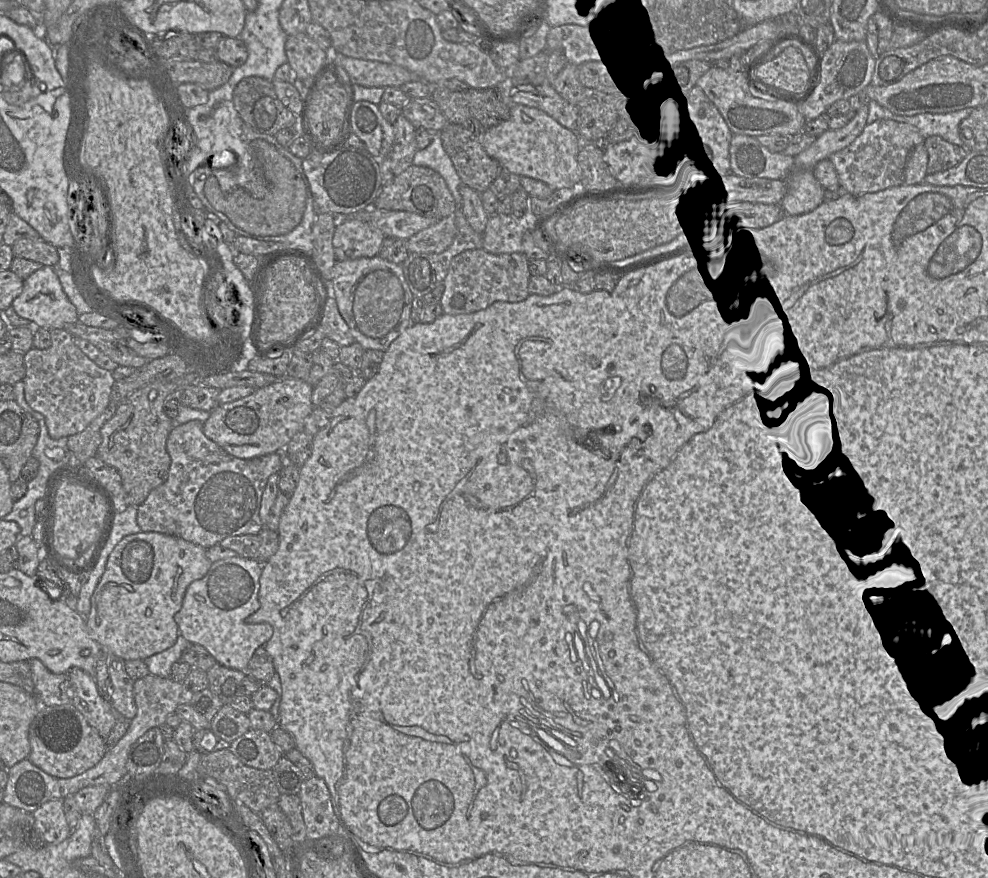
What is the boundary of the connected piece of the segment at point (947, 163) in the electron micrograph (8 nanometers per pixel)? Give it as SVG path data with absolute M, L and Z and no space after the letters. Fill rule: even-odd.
M939 136L927 137L923 143L928 153L927 175L957 166L967 154L964 147L952 144Z

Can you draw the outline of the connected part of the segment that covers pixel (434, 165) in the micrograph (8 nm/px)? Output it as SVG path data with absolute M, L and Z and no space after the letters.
M440 133L435 134L426 148L416 151L412 164L429 167L438 172L446 181L455 203L461 208L460 185L462 182L450 157L443 148Z

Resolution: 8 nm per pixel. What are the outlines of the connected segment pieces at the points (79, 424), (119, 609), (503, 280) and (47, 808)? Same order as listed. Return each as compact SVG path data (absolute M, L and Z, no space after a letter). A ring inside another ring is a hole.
M64 329L50 330L51 346L45 350L32 347L24 354L24 396L29 406L44 416L49 436L60 439L82 432L110 403L115 379L112 372L99 367L73 342L73 336Z
M140 532L123 537L108 556L105 571L91 597L91 609L90 613L86 617L86 624L91 637L100 644L103 650L121 658L122 660L145 660L152 655L172 647L176 643L177 637L180 634L178 625L174 620L174 615L181 609L183 598L188 586L193 581L203 578L212 563L213 562L211 562L206 556L205 548L177 536L158 532Z
M483 248L465 250L450 263L443 281L444 292L440 299L445 314L457 315L476 312L497 301L519 302L529 296L529 259L521 252L491 254Z
M50 800L33 812L34 829L46 844L58 844L69 837L71 829L66 821L63 800Z

